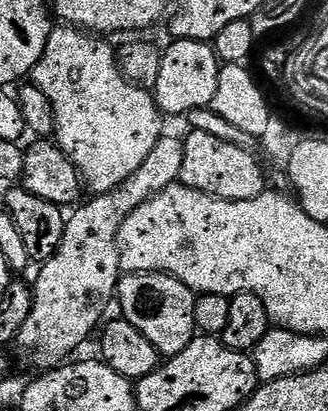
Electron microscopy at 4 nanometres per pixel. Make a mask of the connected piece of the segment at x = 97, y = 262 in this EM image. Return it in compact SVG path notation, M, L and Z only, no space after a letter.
M164 133L129 180L107 194L94 195L92 202L84 201L75 211L80 210L67 218L65 236L57 252L38 267L39 275L33 281L33 308L17 339L24 360L36 366L36 371L64 365L71 358L70 354L100 329L103 313L113 306L119 288L119 229L131 211L179 182L184 161L183 138Z

